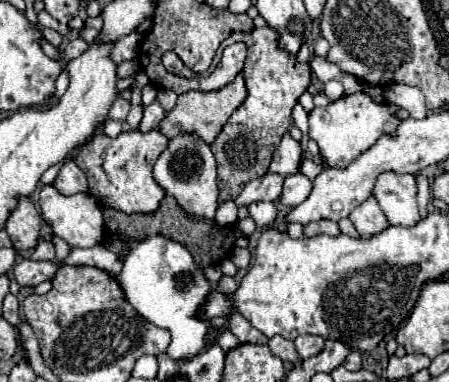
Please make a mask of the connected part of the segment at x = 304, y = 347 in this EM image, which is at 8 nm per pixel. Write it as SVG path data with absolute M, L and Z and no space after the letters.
M307 334L307 336L297 336L295 338L295 348L297 348L297 352L303 360L319 354L323 350L323 346L325 346L325 340L321 336Z

